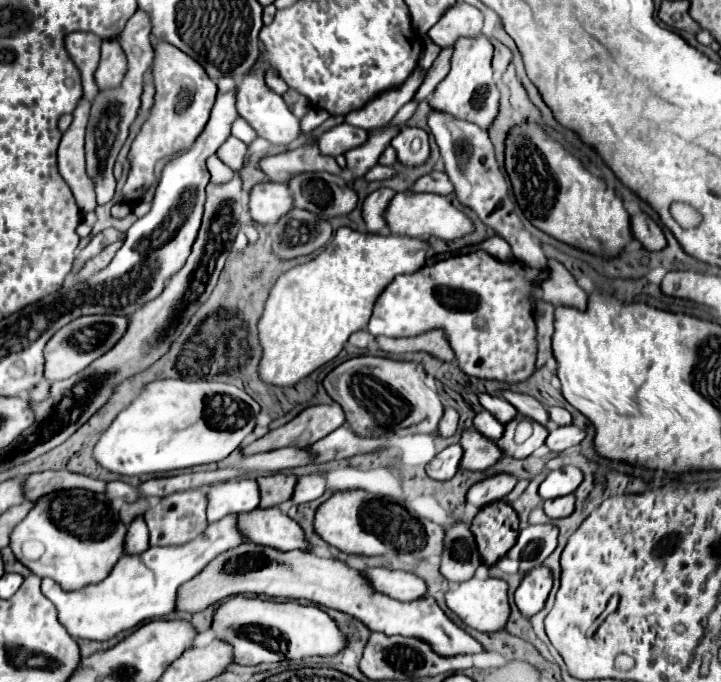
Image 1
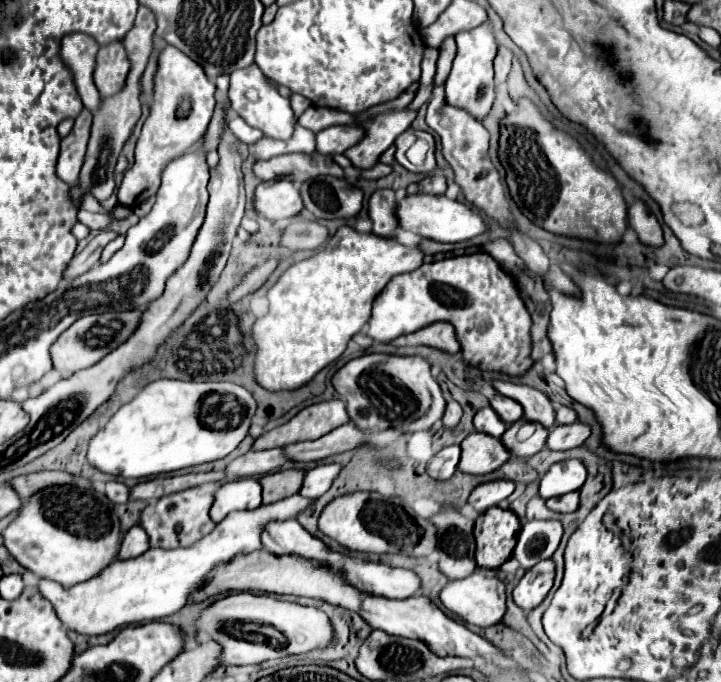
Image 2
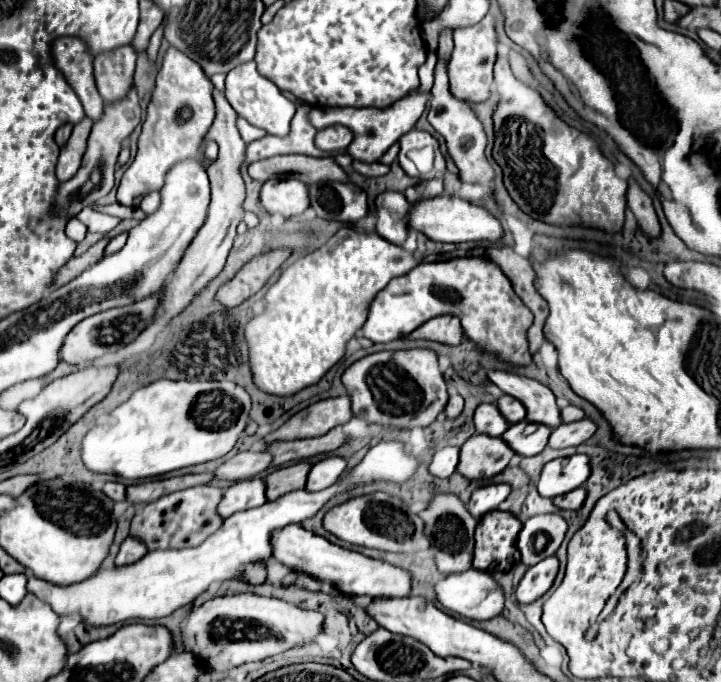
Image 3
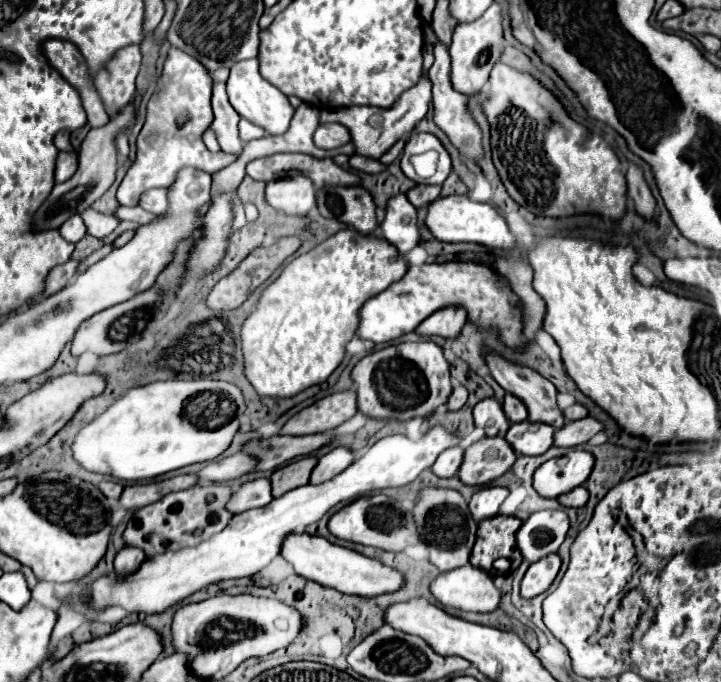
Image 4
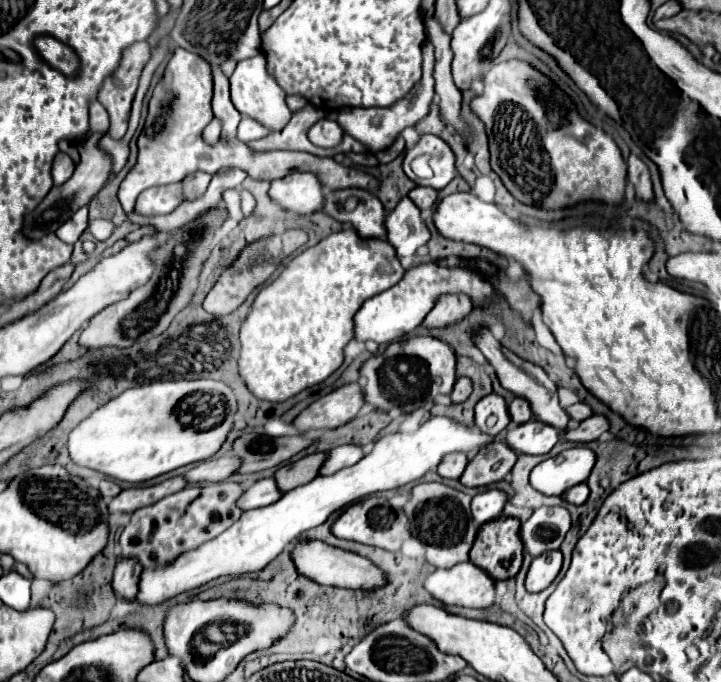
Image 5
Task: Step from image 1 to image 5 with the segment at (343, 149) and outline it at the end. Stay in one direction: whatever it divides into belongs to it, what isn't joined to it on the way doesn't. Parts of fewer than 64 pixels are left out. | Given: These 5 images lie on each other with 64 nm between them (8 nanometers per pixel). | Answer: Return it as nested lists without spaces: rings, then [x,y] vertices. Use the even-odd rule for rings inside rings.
[[[322,118],[322,120],[318,120],[318,122],[310,128],[308,138],[310,138],[310,142],[316,144],[316,146],[322,146],[322,148],[334,148],[334,146],[338,146],[338,144],[342,142],[344,130],[340,128],[340,124]]]

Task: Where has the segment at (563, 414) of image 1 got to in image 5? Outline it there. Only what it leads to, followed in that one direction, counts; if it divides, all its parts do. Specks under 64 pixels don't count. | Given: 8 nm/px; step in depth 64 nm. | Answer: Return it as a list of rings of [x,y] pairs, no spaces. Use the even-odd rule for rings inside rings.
[[[578,402],[578,404],[574,404],[574,406],[568,406],[568,408],[566,408],[566,414],[568,414],[574,422],[580,422],[580,420],[590,418],[590,416],[592,416],[592,410],[590,410],[588,404]]]

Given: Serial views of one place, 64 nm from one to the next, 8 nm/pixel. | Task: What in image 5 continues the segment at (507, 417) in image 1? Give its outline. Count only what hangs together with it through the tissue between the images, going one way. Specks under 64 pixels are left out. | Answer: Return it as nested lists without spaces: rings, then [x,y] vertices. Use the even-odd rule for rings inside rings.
[[[512,398],[508,402],[508,412],[510,412],[510,418],[514,424],[524,424],[528,420],[532,420],[532,410],[530,410],[530,404],[522,398]]]

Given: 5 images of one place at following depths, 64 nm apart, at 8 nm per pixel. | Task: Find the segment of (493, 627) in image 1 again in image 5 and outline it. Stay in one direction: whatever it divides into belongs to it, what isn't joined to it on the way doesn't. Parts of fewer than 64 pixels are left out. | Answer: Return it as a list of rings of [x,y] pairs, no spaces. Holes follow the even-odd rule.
[[[472,562],[436,570],[426,578],[426,590],[444,606],[490,608],[496,600],[494,580]]]

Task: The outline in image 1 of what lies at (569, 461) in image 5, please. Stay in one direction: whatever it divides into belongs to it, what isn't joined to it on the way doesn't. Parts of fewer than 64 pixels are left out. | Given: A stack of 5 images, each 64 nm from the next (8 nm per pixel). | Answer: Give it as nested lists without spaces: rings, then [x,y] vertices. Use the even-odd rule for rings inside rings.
[[[574,466],[554,470],[540,484],[540,496],[544,500],[550,500],[550,498],[560,498],[560,496],[572,494],[580,486],[580,482],[582,482],[582,472]]]

